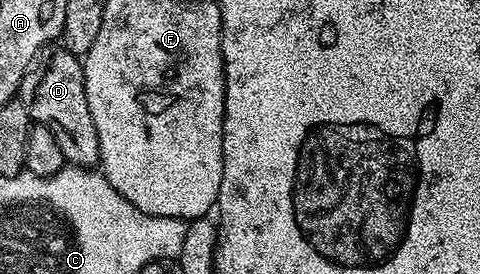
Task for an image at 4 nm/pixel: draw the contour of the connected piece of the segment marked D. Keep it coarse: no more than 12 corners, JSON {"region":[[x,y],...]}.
{"region":[[61,45],[31,59],[17,96],[68,164],[99,142],[82,62]]}

